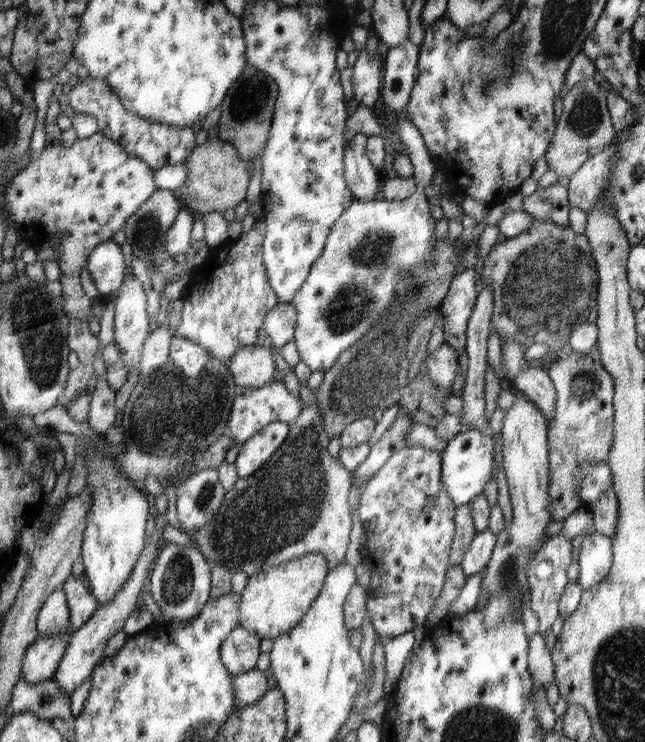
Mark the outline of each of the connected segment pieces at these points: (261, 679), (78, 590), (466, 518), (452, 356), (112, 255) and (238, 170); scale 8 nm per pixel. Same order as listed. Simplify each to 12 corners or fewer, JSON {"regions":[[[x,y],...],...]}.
{"regions":[[[260,670],[234,675],[237,706],[260,701],[270,690]],[[69,576],[61,586],[69,621],[78,630],[96,612],[85,578]],[[470,505],[455,510],[451,566],[462,562],[476,533]],[[444,342],[426,359],[432,382],[450,391],[457,350]],[[114,240],[90,252],[85,268],[100,295],[124,280],[124,256]],[[208,138],[176,194],[191,212],[223,214],[246,198],[248,161]]]}

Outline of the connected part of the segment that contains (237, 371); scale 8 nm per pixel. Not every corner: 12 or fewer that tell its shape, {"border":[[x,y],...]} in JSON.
{"border":[[245,346],[226,360],[240,389],[272,382],[269,346]]}

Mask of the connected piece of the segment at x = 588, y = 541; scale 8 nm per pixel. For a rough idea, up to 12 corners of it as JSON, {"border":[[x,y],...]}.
{"border":[[586,535],[578,554],[584,591],[600,585],[613,564],[611,537]]}

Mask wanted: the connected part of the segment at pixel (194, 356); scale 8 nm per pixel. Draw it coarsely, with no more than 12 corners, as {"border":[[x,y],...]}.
{"border":[[173,336],[170,366],[189,378],[212,355],[199,344]]}

